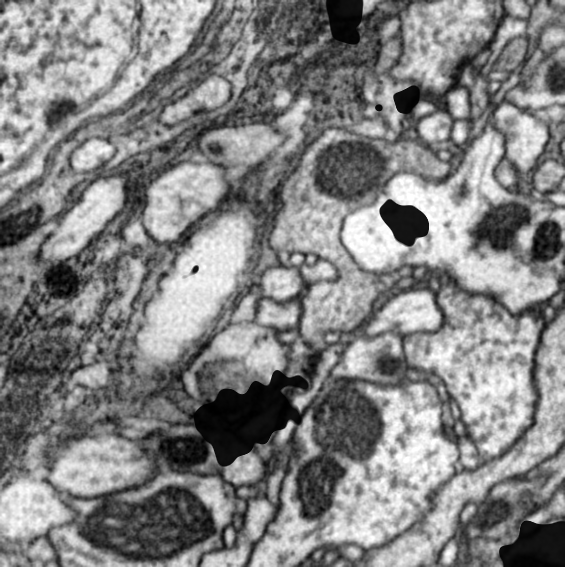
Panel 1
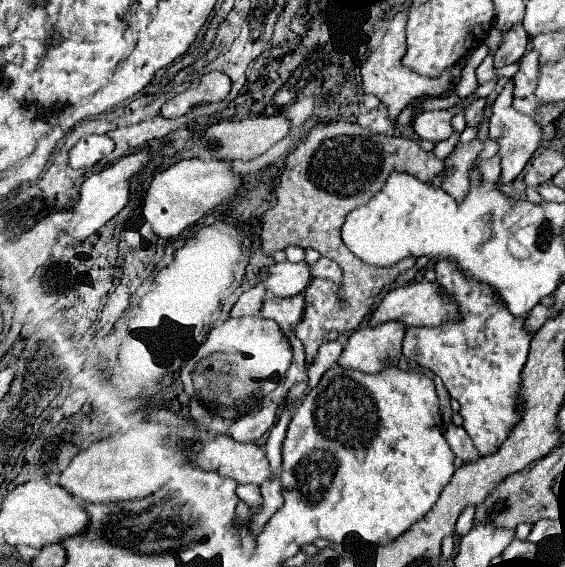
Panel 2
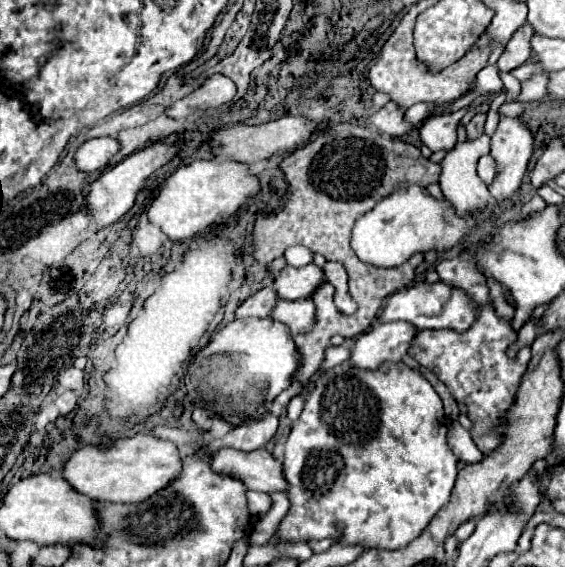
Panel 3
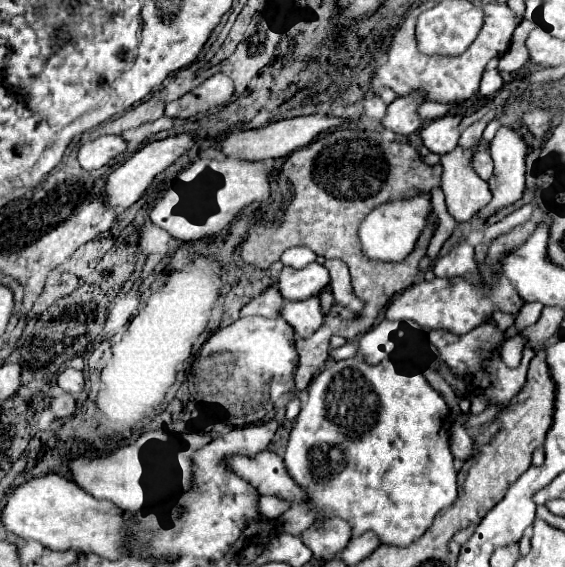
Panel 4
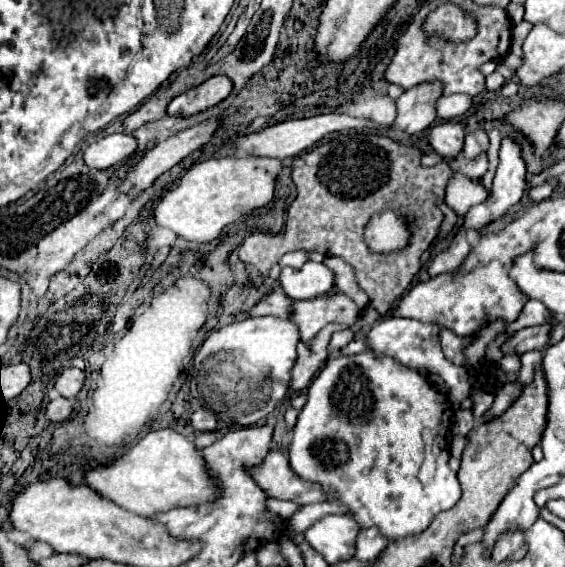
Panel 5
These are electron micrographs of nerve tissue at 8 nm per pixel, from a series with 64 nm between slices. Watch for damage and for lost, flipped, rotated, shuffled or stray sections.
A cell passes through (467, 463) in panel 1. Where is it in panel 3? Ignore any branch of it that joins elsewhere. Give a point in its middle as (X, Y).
(461, 442)

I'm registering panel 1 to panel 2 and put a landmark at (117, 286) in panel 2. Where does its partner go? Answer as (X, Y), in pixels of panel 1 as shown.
(120, 290)

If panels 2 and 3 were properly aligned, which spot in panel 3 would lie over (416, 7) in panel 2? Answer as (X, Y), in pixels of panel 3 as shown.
(419, 11)

